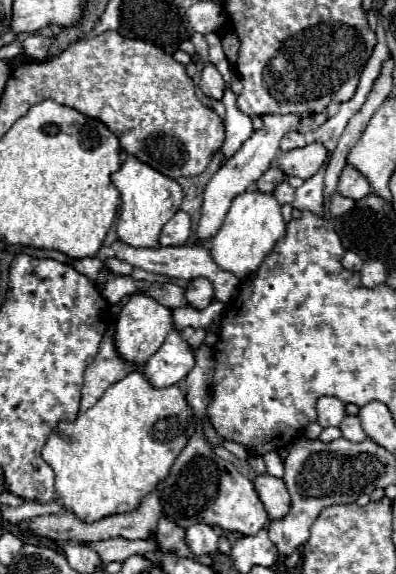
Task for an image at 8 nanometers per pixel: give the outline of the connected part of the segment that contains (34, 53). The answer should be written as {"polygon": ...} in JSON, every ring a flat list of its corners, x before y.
{"polygon":[[27,37,23,41,23,51,27,57,43,61,47,57,49,45,51,45,51,39,47,39,47,37]]}

